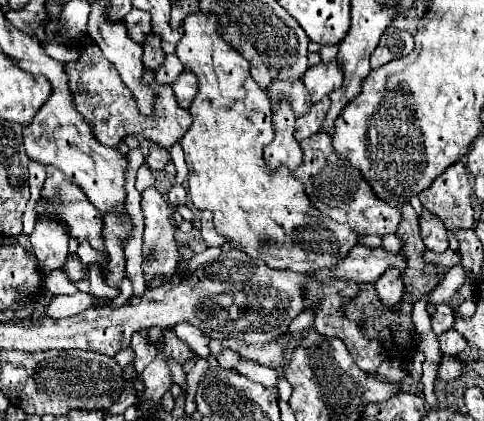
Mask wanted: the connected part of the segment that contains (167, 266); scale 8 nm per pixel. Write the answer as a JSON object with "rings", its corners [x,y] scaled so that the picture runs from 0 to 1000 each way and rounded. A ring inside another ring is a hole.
{"rings":[[[306,444],[293,458],[293,501],[302,520],[298,544],[298,606],[314,620],[302,620],[293,629],[302,667],[310,667],[322,653],[351,658],[364,644],[364,629],[372,620],[368,582],[360,568],[360,525],[347,496],[347,477],[339,463],[326,458],[322,444]]]}

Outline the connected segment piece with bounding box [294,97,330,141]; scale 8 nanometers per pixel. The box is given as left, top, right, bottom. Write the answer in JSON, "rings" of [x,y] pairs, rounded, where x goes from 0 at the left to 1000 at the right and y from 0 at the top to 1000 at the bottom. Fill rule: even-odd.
{"rings":[[[669,230],[653,249],[645,249],[632,273],[612,278],[612,306],[607,306],[612,335],[624,335],[624,330],[632,330],[632,325],[640,325],[640,321],[649,321],[649,316],[661,311],[665,283],[674,278],[678,254],[682,254],[682,230]]]}

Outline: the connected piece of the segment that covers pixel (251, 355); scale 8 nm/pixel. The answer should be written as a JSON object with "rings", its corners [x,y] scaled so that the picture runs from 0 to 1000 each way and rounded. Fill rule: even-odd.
{"rings":[[[463,805],[463,810],[434,810],[434,838],[438,843],[450,843],[463,824],[471,829],[483,829],[492,834],[500,848],[508,853],[521,853],[521,857],[533,857],[537,867],[550,867],[574,886],[583,886],[583,867],[591,867],[587,857],[587,829],[591,829],[591,810],[579,815],[579,810],[562,810],[554,819],[512,819],[512,815],[500,815],[500,810],[488,810],[488,805]]]}

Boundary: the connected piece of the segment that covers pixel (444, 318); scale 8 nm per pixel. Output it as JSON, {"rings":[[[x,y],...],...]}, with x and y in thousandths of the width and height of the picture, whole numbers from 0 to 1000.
{"rings":[[[905,720],[897,729],[901,729],[901,739],[893,748],[893,786],[901,796],[909,796],[909,791],[934,781],[934,772],[938,772],[938,743],[934,743],[934,734],[921,720]]]}

